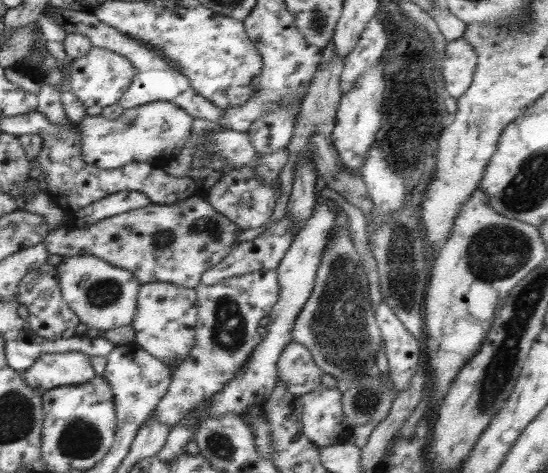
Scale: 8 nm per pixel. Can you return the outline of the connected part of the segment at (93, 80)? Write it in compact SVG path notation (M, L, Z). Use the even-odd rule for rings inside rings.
M92 47L90 52L82 58L75 58L71 62L70 87L72 94L84 107L106 107L118 103L124 92L130 88L134 69L131 62L117 52L104 48Z

